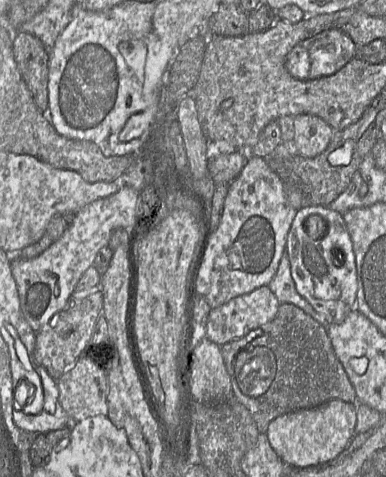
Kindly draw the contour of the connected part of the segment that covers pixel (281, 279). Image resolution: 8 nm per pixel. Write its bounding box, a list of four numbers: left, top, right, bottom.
[268,250,328,328]

